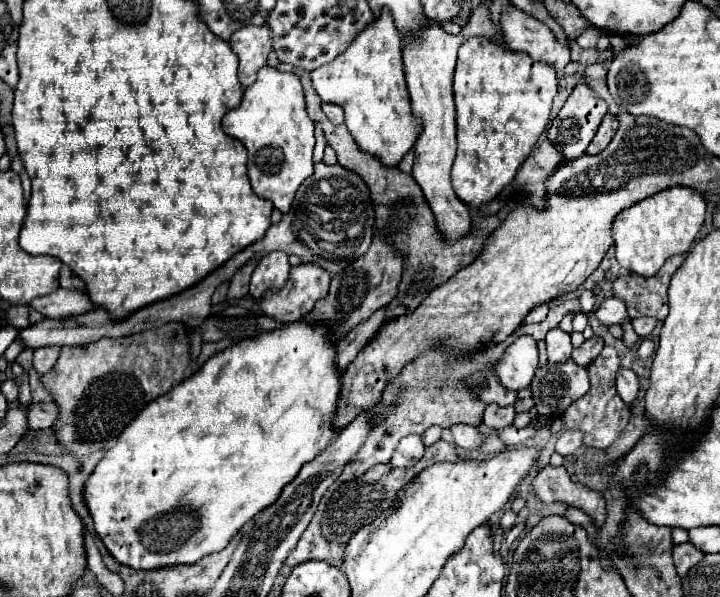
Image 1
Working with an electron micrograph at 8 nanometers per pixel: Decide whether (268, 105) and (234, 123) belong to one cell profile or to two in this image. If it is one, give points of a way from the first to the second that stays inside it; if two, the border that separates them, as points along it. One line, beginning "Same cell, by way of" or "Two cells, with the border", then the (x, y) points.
Same cell, by way of (256, 112)

